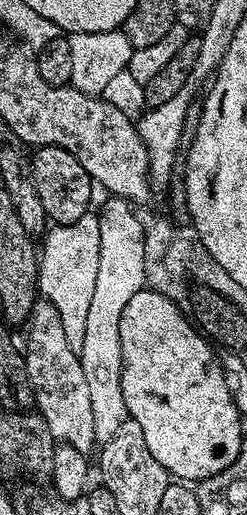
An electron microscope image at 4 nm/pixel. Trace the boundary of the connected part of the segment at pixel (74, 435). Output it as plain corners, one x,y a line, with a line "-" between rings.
37,299
32,315
27,321
28,344
23,345
24,361
34,390
35,411
46,422
53,441
74,446
85,454
97,447
94,434
94,409
90,407
90,389
86,374
82,374
82,362
77,349
70,346
64,333
64,324
58,310
50,301

